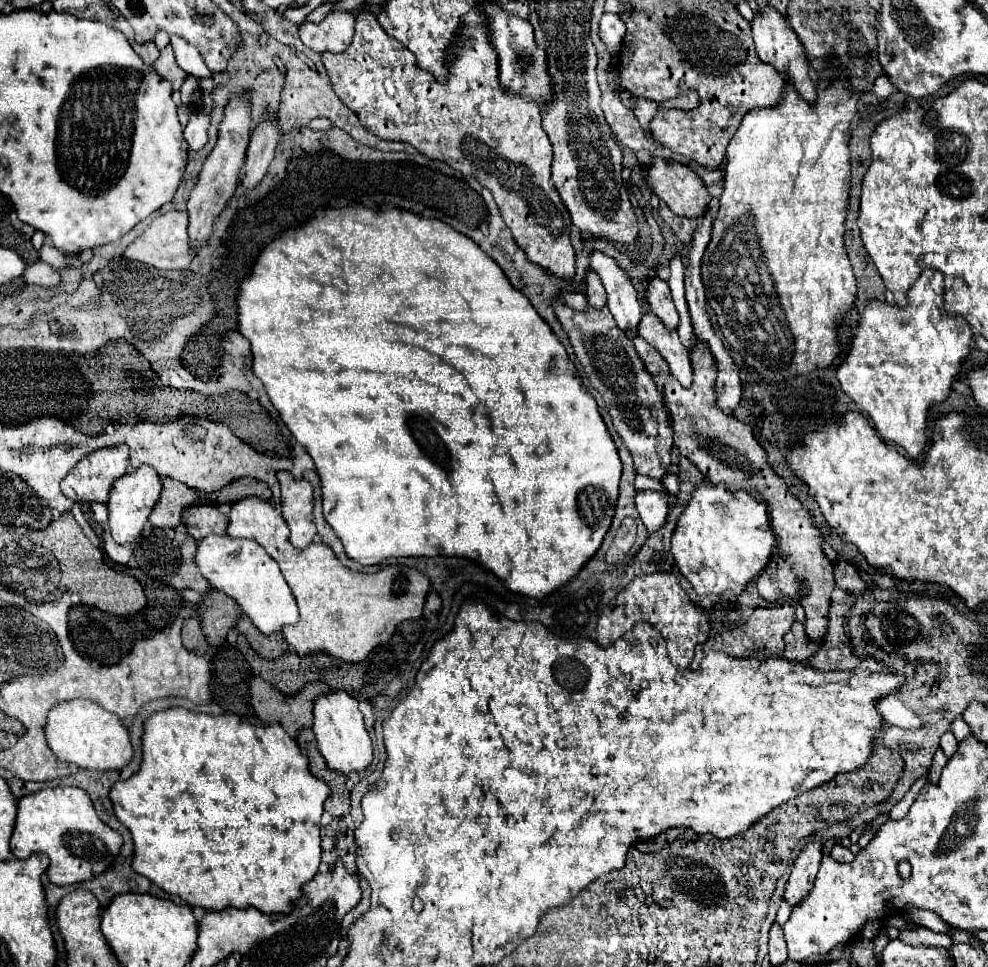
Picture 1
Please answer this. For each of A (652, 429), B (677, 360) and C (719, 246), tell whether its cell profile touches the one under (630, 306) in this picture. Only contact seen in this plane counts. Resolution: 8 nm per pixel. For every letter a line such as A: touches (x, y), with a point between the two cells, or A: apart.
A: touches (617, 324)
B: touches (638, 322)
C: apart

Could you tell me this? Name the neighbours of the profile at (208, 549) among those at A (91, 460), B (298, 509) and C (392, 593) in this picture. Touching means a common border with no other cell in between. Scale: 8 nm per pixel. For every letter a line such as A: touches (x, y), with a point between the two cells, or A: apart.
A: apart
B: apart
C: touches (280, 572)

